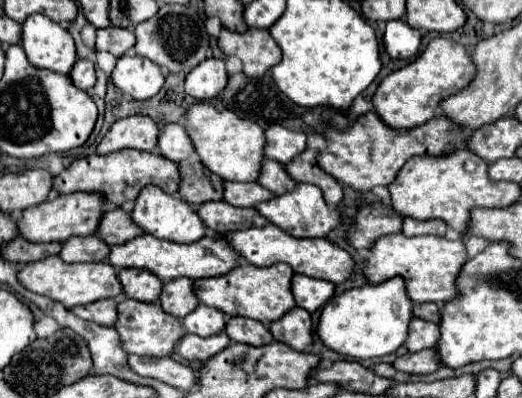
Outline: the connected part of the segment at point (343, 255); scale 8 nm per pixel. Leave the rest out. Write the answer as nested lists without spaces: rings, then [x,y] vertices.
[[[277,225],[249,227],[243,231],[227,233],[225,237],[233,245],[233,249],[239,251],[241,257],[245,257],[251,265],[257,265],[257,267],[269,267],[269,265],[283,261],[283,263],[289,263],[295,273],[301,273],[307,277],[317,277],[317,279],[327,279],[331,283],[347,281],[355,269],[353,257],[339,245],[335,245],[327,239],[295,239],[293,235],[285,233]]]

